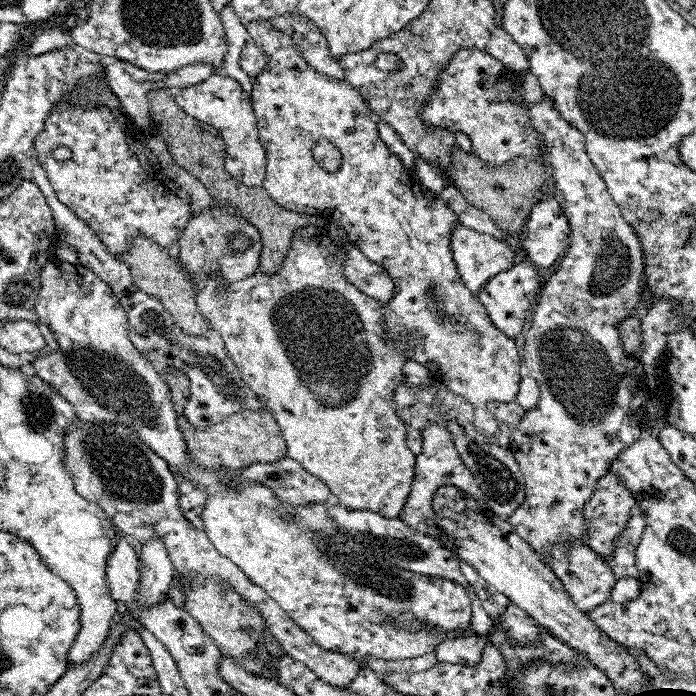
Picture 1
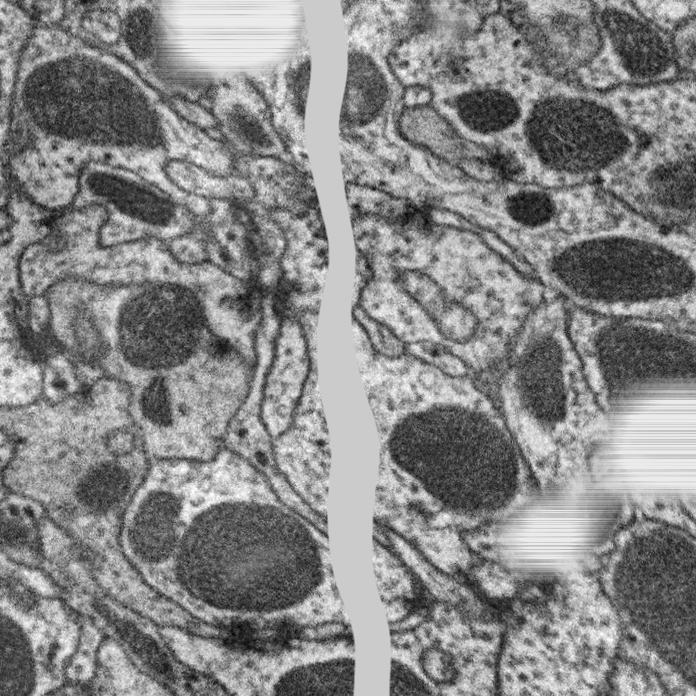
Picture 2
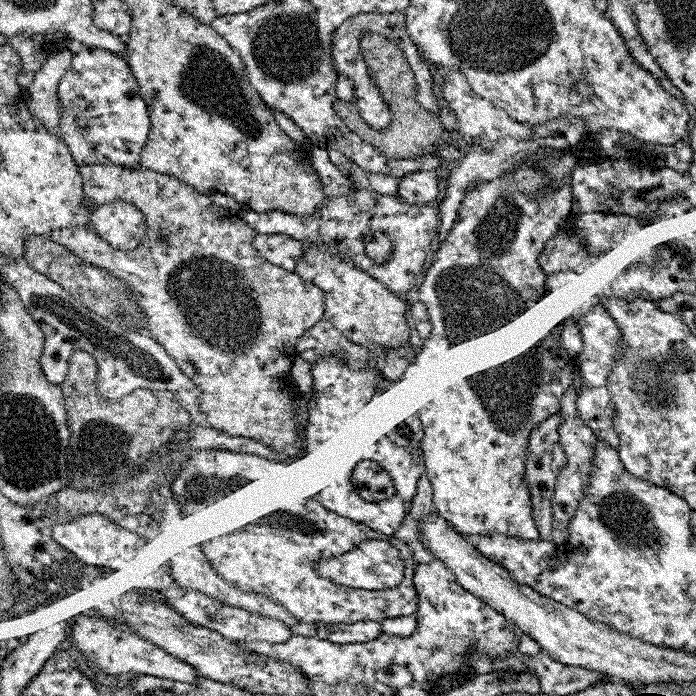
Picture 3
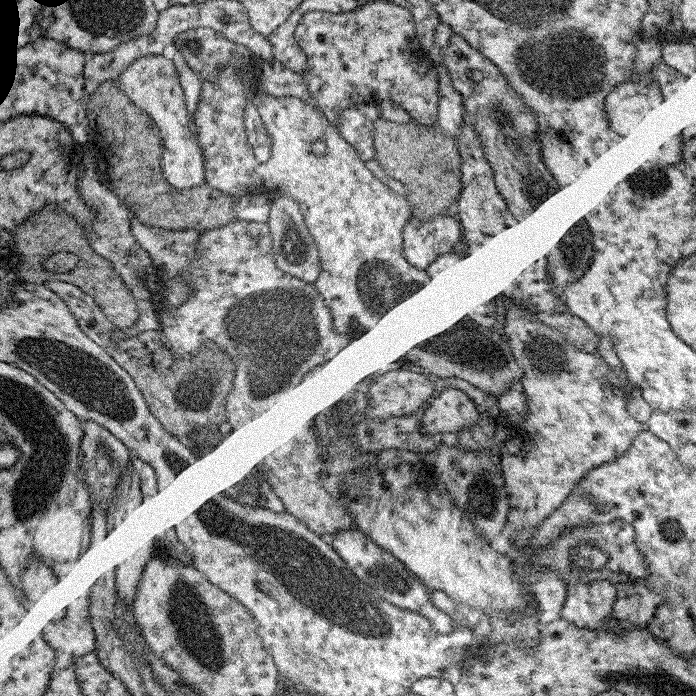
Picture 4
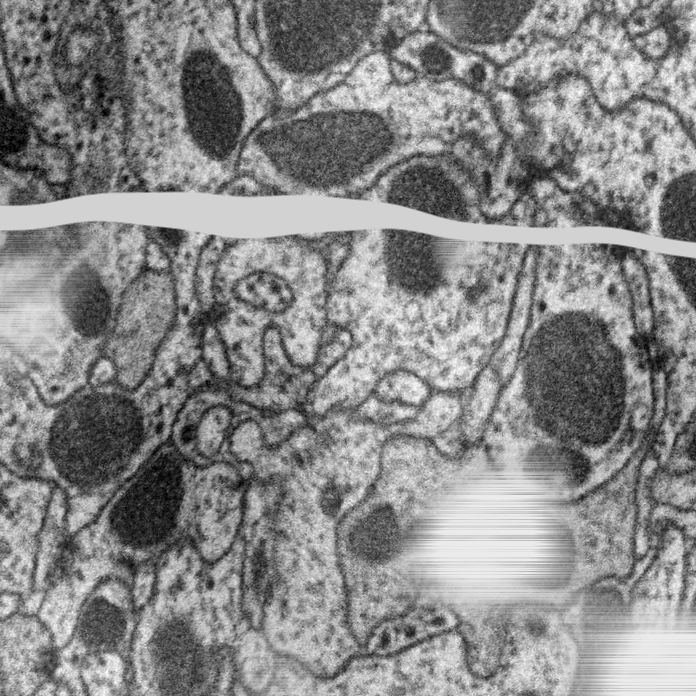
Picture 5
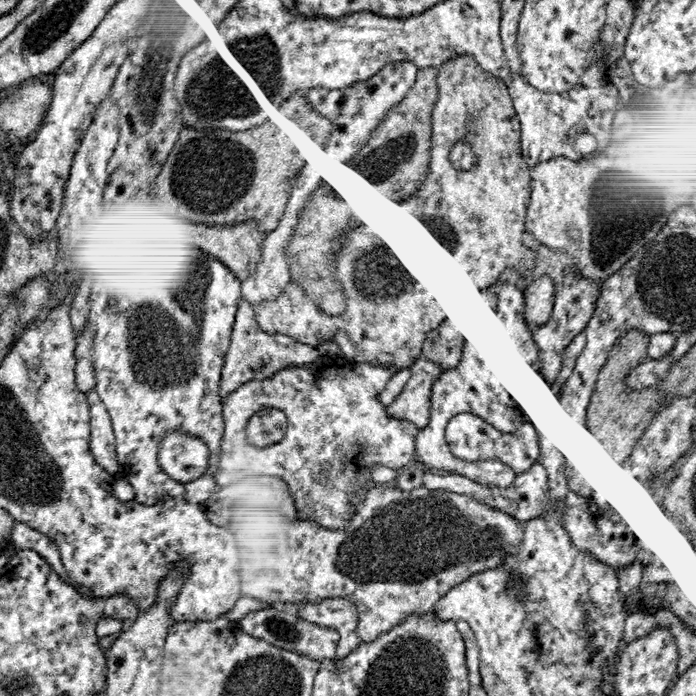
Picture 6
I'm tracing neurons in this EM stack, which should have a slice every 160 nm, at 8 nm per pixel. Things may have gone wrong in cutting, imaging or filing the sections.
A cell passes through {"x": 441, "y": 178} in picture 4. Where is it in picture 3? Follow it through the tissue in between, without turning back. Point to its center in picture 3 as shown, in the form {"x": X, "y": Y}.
{"x": 413, "y": 131}

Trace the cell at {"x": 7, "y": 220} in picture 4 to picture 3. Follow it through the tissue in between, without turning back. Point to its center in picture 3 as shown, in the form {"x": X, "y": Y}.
{"x": 38, "y": 188}

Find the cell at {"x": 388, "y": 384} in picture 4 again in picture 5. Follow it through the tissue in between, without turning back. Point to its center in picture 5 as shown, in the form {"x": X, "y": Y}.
{"x": 320, "y": 470}

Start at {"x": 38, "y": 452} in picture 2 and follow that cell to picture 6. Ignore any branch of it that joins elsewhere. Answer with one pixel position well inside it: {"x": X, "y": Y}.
{"x": 231, "y": 179}

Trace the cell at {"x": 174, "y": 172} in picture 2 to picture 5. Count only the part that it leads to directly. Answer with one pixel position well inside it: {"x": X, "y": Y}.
{"x": 164, "y": 499}

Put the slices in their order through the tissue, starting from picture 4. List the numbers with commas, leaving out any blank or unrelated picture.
4, 1, 3, 6, 5, 2

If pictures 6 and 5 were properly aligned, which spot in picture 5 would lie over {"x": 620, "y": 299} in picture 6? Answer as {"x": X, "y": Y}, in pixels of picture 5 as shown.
{"x": 152, "y": 409}

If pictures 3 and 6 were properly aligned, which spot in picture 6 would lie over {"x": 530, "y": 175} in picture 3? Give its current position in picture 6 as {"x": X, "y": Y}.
{"x": 563, "y": 570}

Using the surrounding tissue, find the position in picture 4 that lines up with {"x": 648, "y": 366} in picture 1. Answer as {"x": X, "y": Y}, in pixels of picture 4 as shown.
{"x": 623, "y": 364}

